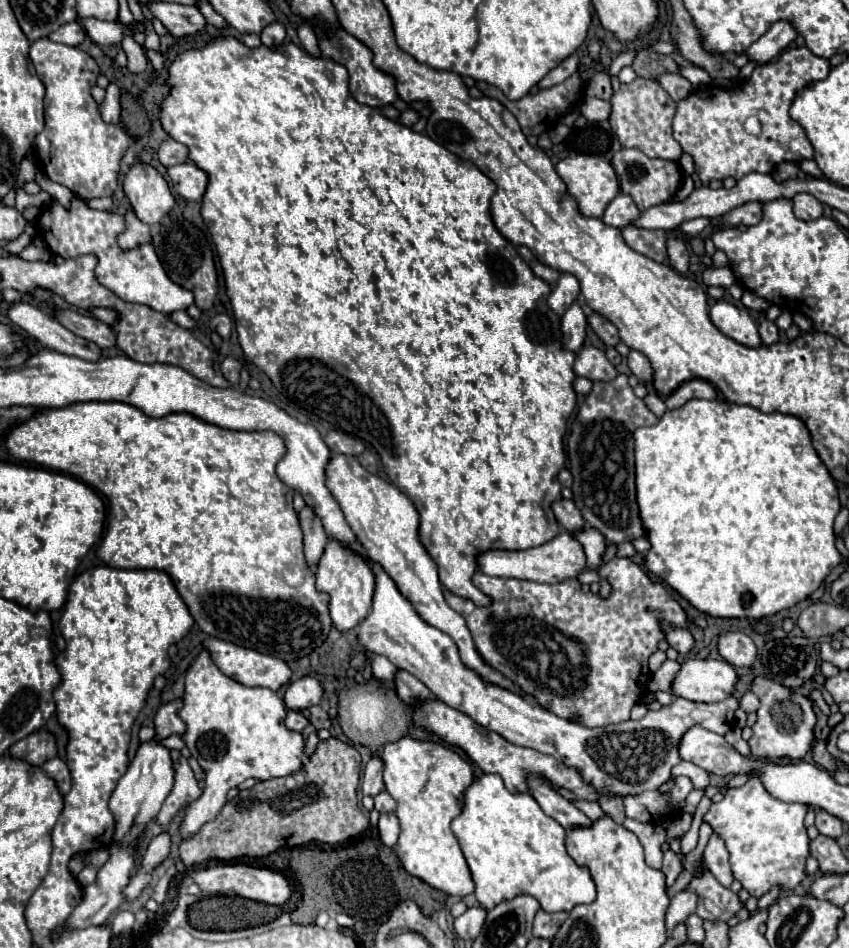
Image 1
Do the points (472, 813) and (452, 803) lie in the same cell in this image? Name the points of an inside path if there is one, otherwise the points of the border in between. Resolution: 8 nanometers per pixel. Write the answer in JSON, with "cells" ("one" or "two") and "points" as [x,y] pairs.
{"cells":"two","points":[[474,893],[475,883],[468,867],[468,862],[462,853],[458,839],[456,839],[452,831],[451,824],[462,813],[466,791],[477,778]]}

